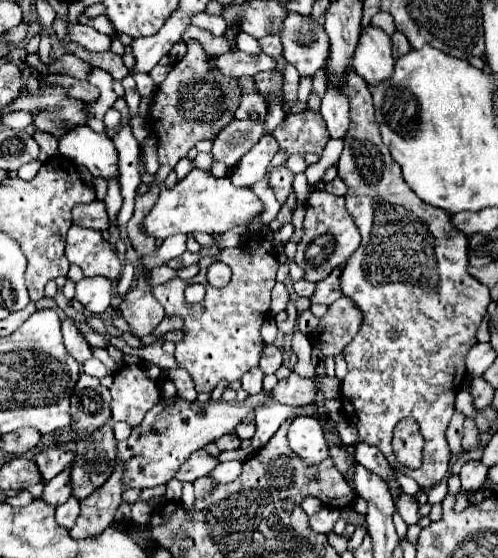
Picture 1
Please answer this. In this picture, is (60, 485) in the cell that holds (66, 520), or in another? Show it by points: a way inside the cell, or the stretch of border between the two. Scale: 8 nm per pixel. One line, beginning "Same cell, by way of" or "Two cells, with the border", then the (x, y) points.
Two cells, with the border (56, 507), (60, 506), (61, 504), (64, 504), (72, 495)

